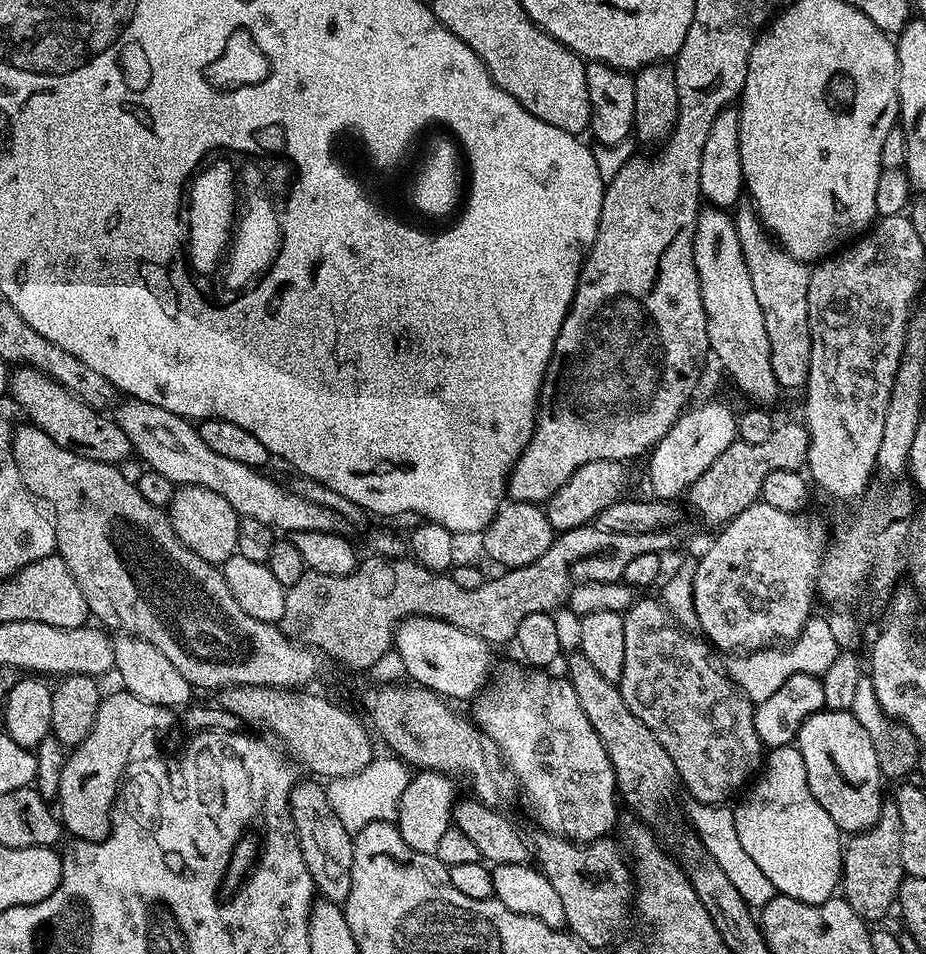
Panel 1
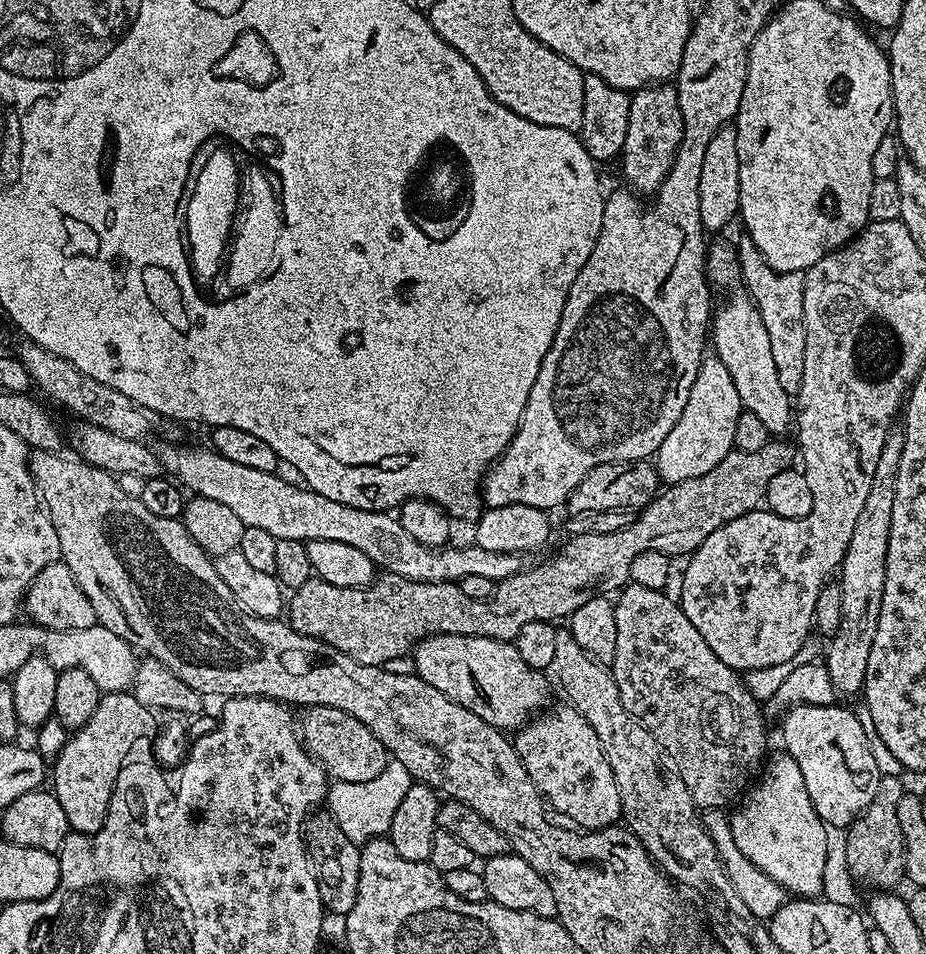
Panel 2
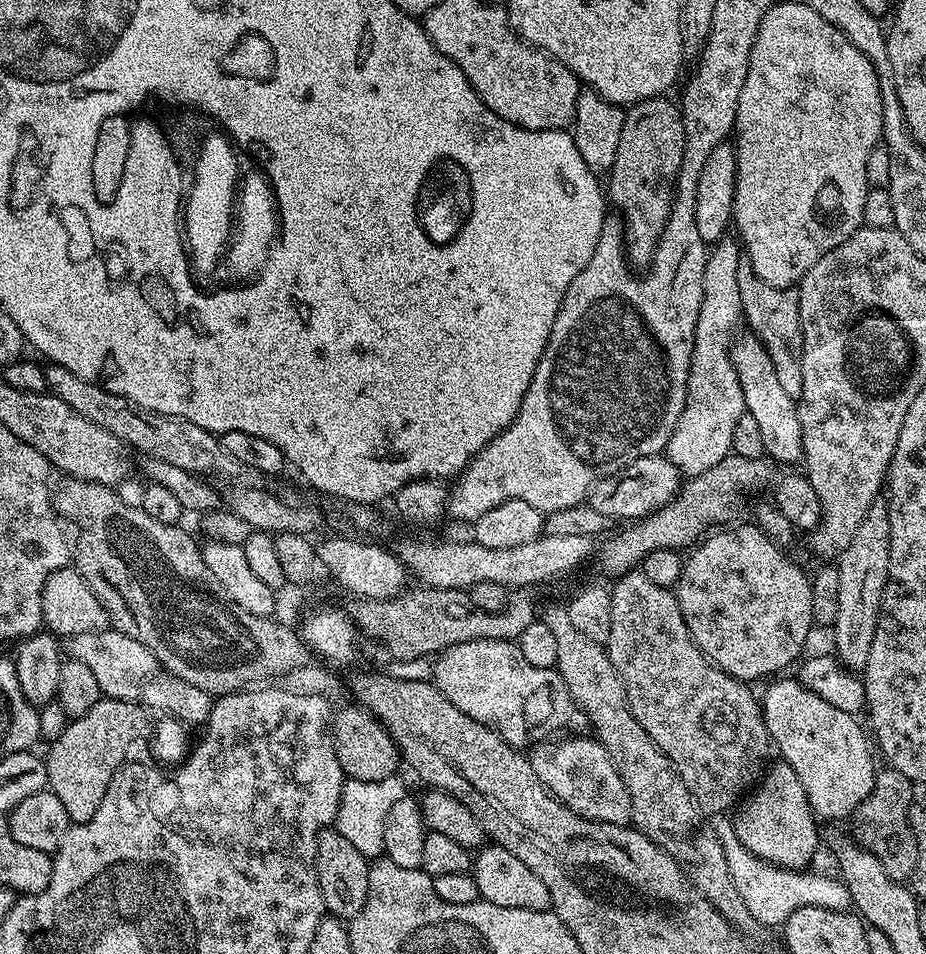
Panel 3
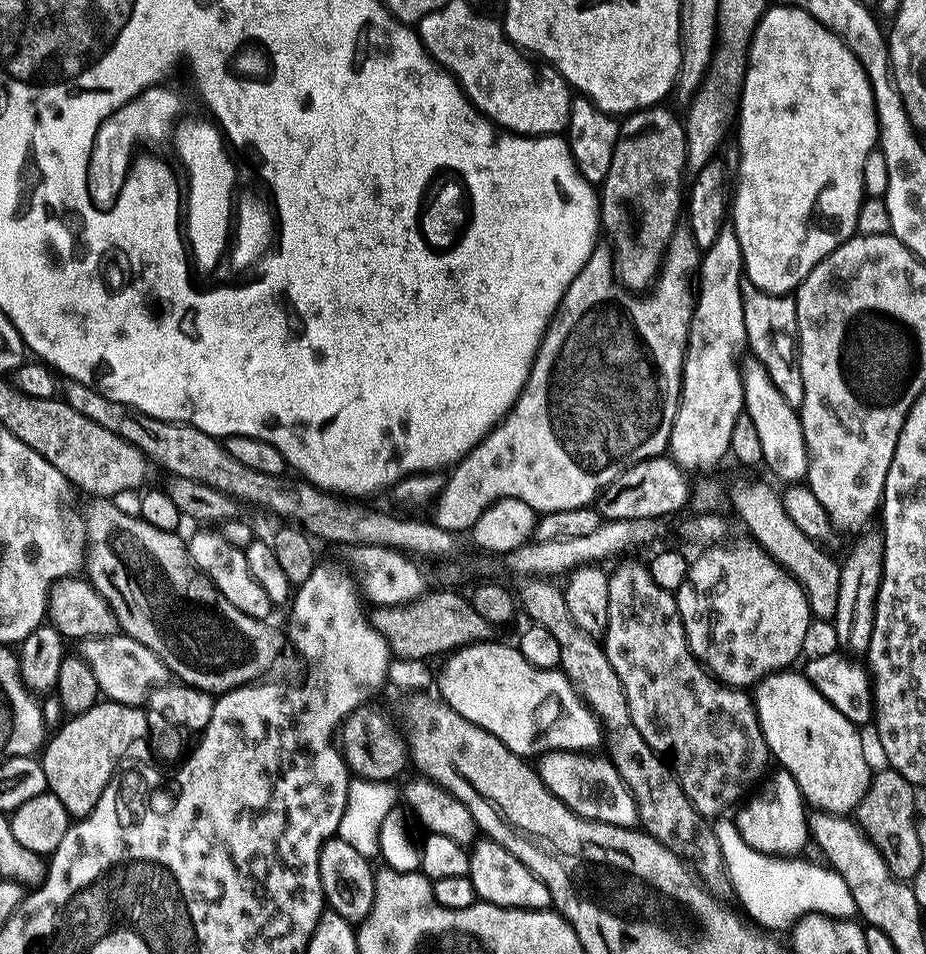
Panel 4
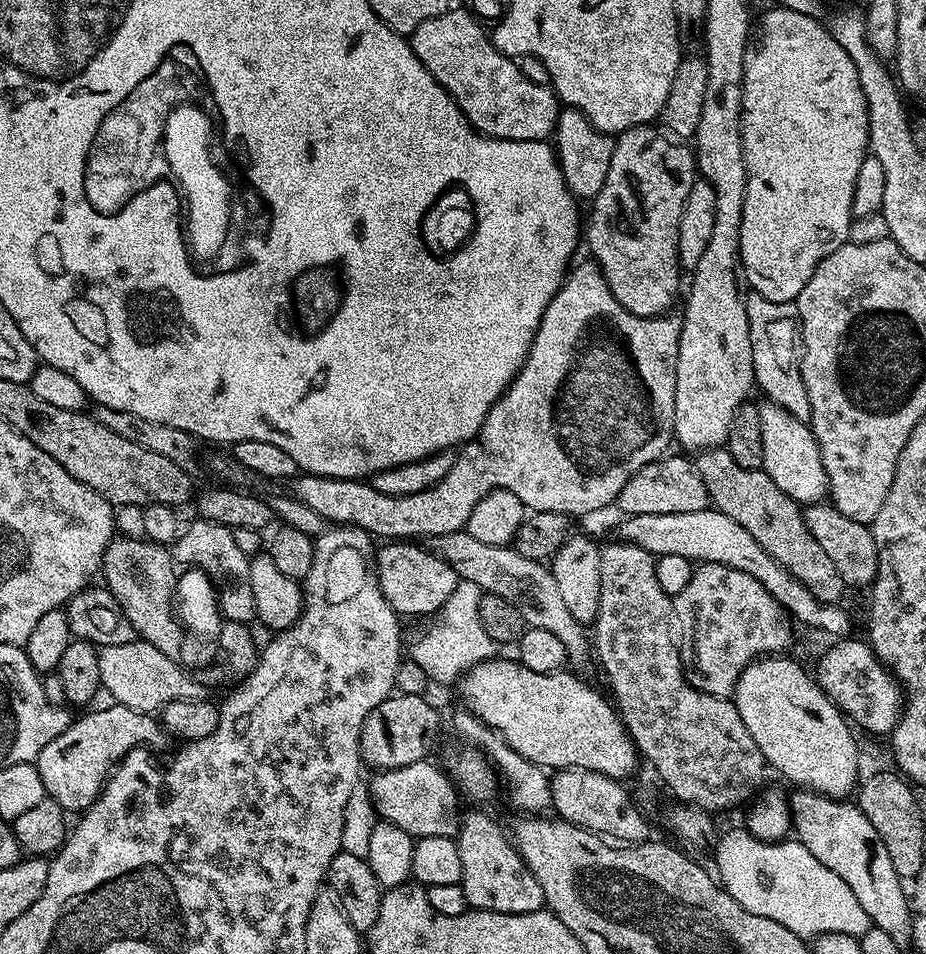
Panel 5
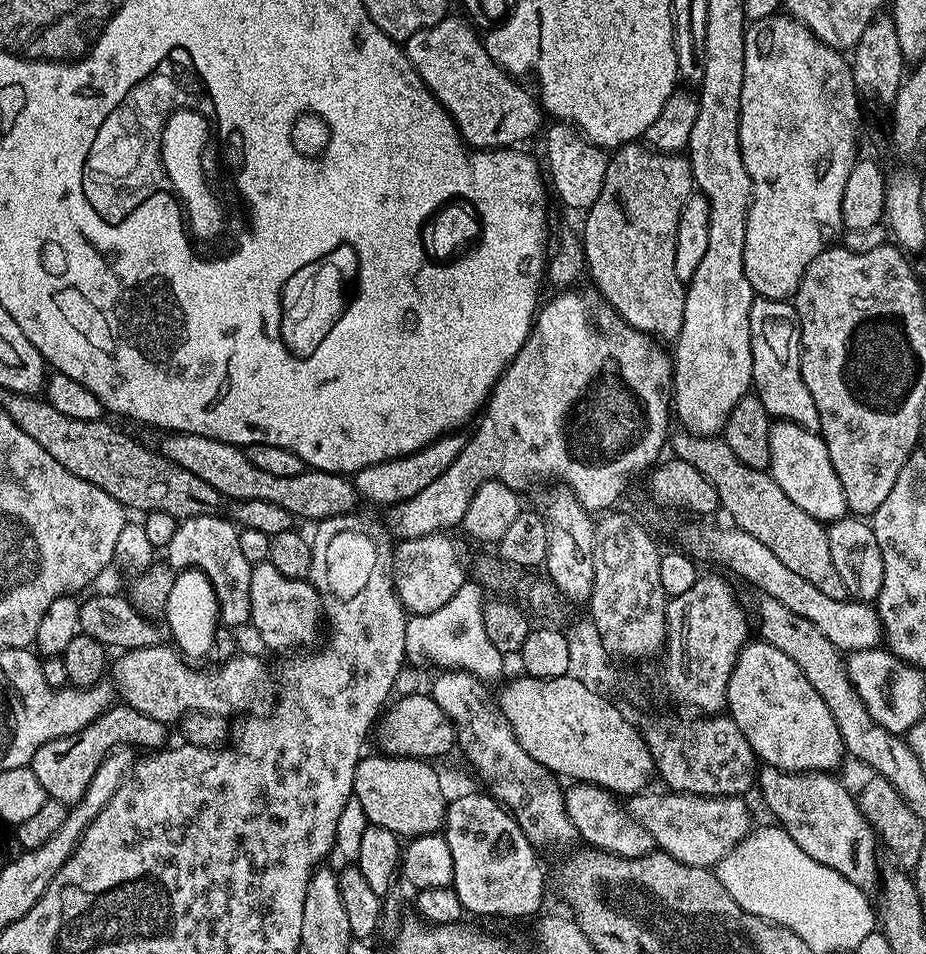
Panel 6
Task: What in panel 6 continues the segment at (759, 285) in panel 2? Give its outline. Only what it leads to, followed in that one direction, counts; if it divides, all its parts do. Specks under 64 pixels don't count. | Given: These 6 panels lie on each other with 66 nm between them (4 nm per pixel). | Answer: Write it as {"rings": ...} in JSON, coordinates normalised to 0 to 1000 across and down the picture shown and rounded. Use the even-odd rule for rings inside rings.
{"rings":[[[813,313],[810,321],[810,363],[812,364],[812,407],[827,426],[829,435],[851,440],[876,453],[884,453],[886,435],[870,400],[866,400],[864,383],[864,334],[859,318],[851,314]]]}

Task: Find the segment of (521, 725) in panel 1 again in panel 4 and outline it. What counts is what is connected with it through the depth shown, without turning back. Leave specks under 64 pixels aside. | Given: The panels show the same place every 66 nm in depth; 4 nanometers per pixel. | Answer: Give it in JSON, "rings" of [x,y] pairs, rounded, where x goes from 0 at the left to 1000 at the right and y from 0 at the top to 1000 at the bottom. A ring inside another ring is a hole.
{"rings":[[[590,788],[581,797],[581,808],[585,820],[597,832],[607,840],[620,853],[624,853],[634,860],[645,860],[659,866],[668,868],[687,868],[691,863],[689,845],[676,824],[676,820],[667,811],[665,804],[661,802],[660,796],[652,797],[648,790],[636,790],[633,788]]]}

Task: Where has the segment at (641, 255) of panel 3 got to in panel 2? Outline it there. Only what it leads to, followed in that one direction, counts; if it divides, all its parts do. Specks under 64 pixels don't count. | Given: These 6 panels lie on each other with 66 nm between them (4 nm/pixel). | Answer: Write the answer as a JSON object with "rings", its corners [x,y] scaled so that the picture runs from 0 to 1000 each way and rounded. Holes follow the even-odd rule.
{"rings":[[[726,86],[700,88],[681,97],[680,132],[676,132],[676,149],[667,165],[667,173],[674,179],[679,198],[688,203],[707,203],[715,195],[724,174],[732,161],[732,153],[739,139],[737,111],[732,107],[730,89]]]}

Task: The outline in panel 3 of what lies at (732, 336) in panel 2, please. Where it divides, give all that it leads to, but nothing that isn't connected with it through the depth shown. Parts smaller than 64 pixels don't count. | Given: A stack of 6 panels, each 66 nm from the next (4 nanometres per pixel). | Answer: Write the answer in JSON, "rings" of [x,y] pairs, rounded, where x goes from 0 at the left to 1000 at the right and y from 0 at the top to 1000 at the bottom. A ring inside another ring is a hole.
{"rings":[[[811,350],[796,351],[792,355],[786,370],[790,376],[793,388],[797,392],[797,400],[801,405],[801,417],[810,438],[815,438],[823,454],[823,468],[828,481],[842,486],[865,485],[868,469],[866,468],[866,447],[862,442],[861,420],[844,409],[840,395],[836,393],[836,382],[817,352]]]}

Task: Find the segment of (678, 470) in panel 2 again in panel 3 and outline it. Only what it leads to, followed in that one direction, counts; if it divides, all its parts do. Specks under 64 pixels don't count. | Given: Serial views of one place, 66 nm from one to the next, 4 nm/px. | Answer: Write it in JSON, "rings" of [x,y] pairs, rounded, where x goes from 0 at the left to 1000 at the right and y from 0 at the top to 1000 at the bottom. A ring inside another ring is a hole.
{"rings":[[[783,249],[766,263],[762,283],[760,284],[760,307],[758,308],[758,325],[754,325],[754,342],[749,342],[749,367],[743,389],[743,412],[737,434],[728,447],[721,460],[719,477],[730,492],[740,500],[746,501],[767,493],[767,488],[775,488],[790,474],[793,445],[805,432],[801,405],[797,400],[797,392],[790,383],[786,370],[793,353],[796,351],[795,339],[800,339],[799,309],[797,308],[797,275],[801,271],[801,260],[794,251]]]}

